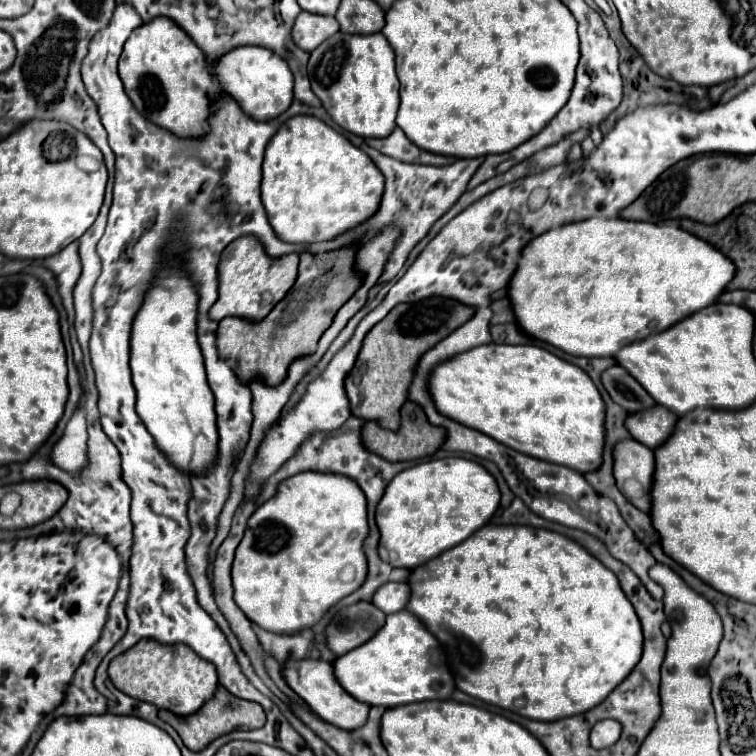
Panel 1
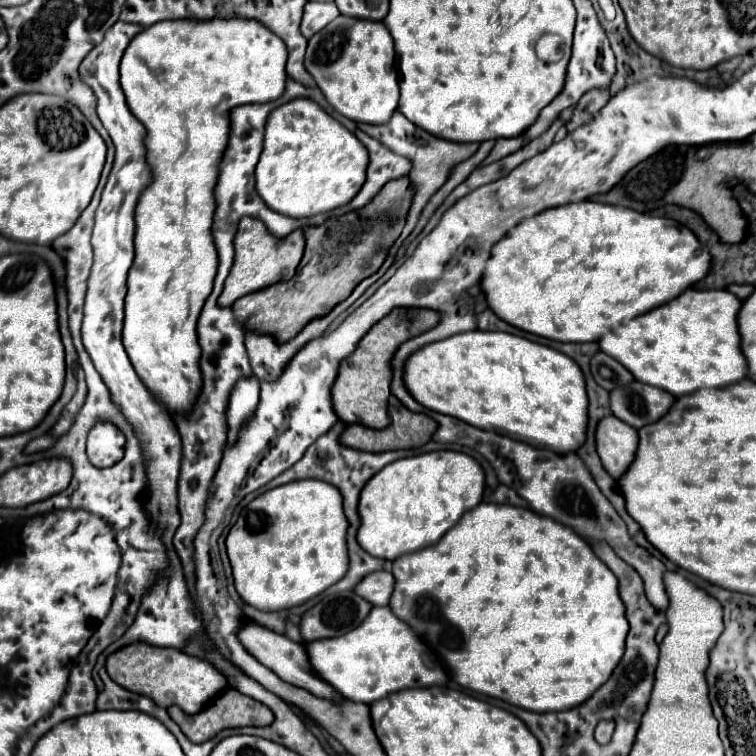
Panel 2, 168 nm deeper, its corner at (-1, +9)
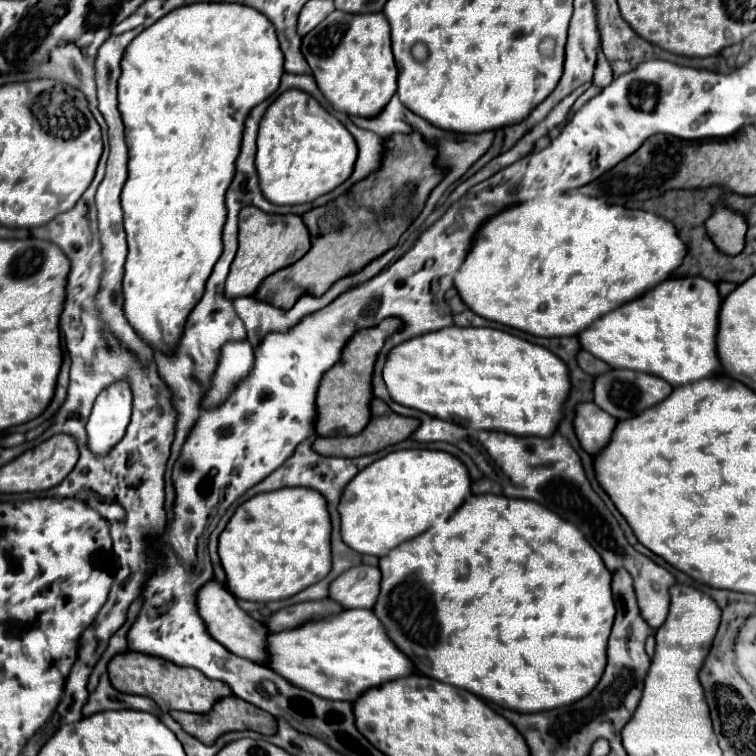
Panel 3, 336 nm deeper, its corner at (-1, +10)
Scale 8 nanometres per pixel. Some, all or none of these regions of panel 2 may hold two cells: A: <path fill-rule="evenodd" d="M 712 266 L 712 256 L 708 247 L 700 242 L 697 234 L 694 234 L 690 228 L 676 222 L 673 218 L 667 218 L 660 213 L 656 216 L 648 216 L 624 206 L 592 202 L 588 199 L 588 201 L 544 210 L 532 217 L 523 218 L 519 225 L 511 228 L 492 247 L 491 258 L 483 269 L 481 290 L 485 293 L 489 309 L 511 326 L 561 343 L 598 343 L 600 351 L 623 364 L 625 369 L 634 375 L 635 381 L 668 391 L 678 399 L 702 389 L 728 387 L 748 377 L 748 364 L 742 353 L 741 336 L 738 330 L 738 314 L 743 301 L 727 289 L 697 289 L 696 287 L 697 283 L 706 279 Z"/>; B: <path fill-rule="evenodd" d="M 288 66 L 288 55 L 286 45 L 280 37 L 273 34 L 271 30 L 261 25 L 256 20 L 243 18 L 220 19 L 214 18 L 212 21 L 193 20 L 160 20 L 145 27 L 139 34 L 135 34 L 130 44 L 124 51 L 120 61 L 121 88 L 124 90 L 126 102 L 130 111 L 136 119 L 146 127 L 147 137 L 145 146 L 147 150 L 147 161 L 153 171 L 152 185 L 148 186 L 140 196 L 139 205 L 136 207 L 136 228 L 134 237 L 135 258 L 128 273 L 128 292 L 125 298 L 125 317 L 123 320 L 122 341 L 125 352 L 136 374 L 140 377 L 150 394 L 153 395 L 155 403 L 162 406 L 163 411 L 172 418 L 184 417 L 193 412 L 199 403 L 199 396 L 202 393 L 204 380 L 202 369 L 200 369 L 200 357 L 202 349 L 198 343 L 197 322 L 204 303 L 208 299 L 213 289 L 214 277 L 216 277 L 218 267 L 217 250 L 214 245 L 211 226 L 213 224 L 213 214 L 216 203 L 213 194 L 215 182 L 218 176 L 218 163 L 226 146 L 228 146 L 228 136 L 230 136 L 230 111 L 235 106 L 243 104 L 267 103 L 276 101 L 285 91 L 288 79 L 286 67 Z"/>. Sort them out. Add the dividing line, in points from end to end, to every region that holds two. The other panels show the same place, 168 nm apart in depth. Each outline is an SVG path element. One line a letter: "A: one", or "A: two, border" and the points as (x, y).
A: two, border (695, 286), (685, 289), (664, 305), (609, 329), (598, 342)
B: one

